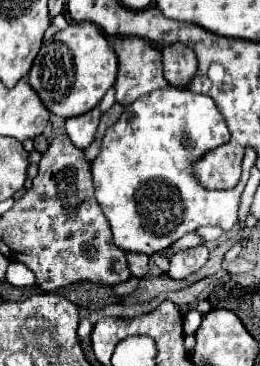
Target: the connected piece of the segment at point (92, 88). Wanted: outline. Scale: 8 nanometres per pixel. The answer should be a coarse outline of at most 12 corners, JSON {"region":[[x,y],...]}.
{"region":[[69,23],[43,41],[29,85],[75,117],[115,85],[99,27]]}

